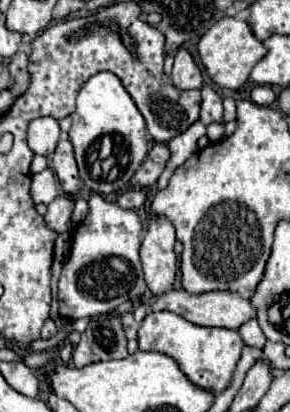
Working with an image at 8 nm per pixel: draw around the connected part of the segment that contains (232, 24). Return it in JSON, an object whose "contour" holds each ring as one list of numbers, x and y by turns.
{"contour":[[229,16,215,22,201,36,197,48,199,48,201,60,207,68,207,74,211,76,211,80,221,88,231,88,231,90,237,90,239,86,243,86,249,80,253,66,267,54,265,44,255,38,251,26,245,20,235,20]]}

